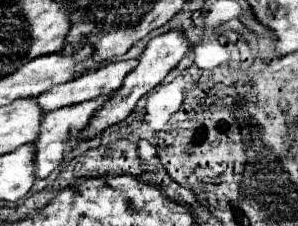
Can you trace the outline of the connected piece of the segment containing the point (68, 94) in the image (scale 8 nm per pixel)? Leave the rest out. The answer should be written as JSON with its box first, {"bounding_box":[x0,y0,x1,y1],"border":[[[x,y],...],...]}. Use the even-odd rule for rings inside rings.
{"bounding_box":[38,58,138,112],"border":[[[138,58],[132,60],[120,60],[120,62],[110,62],[98,70],[86,70],[72,82],[54,86],[54,90],[46,90],[38,96],[38,104],[44,112],[52,112],[62,106],[72,106],[90,98],[96,98],[100,94],[110,94],[116,92],[118,86],[122,84],[122,78],[134,66],[138,64]]]}

